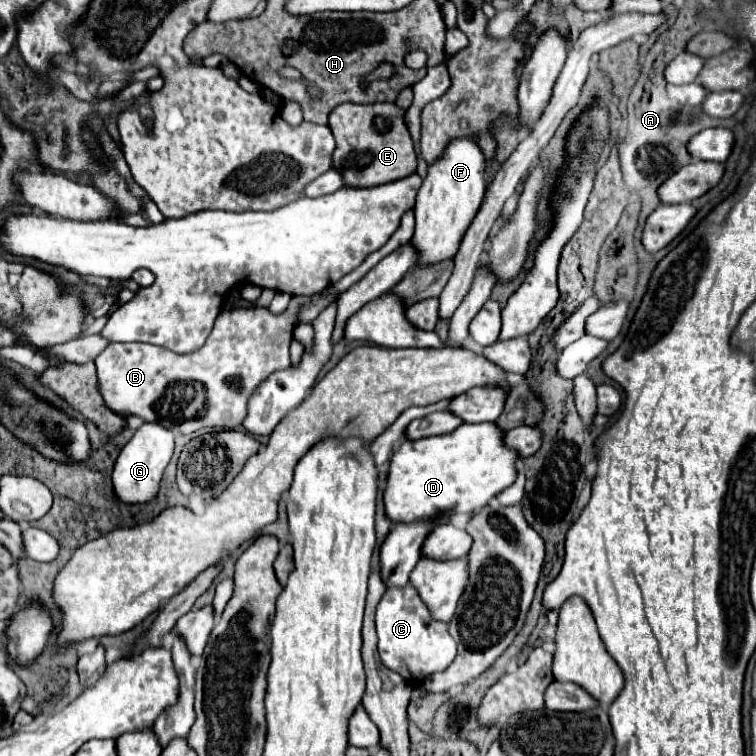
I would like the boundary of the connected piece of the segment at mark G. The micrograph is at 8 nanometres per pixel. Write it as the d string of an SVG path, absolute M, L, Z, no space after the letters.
M142 424L136 434L130 438L130 442L122 448L112 474L114 494L124 504L144 504L158 496L160 480L164 476L164 470L172 458L174 452L174 432L164 430L164 426L156 424Z

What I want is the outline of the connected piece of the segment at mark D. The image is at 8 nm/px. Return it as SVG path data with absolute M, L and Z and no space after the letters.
M478 422L478 424L462 424L454 432L438 436L438 438L420 438L420 440L404 440L392 454L388 480L384 488L384 506L386 514L392 522L414 522L420 518L430 518L436 514L474 514L482 510L496 494L514 484L518 476L516 462L520 458L518 450L508 448L504 442L506 430L496 426L496 422Z

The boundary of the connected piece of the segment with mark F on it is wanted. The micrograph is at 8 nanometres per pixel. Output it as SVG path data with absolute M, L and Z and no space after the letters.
M456 138L448 144L442 158L428 166L428 176L416 198L416 232L410 240L412 248L418 252L418 264L432 266L444 260L452 260L460 248L460 242L472 224L480 202L484 198L484 154L476 140Z

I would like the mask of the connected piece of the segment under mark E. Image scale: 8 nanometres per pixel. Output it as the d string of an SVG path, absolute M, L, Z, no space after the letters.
M340 104L330 114L330 130L336 136L336 152L334 152L334 168L340 170L344 176L346 186L354 188L370 188L388 184L406 176L412 176L418 166L418 156L414 150L414 140L408 132L408 126L404 122L406 110L400 110L396 104Z

